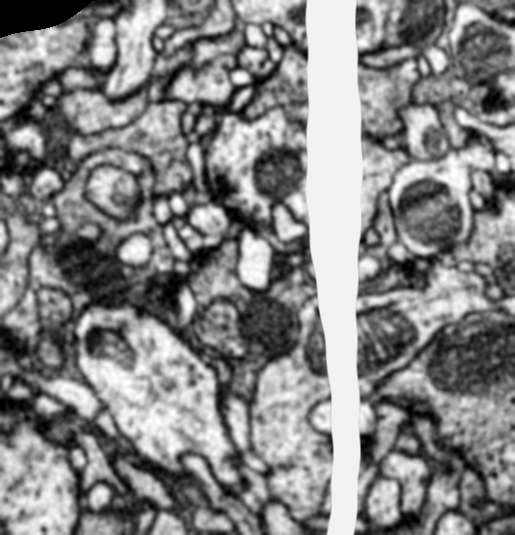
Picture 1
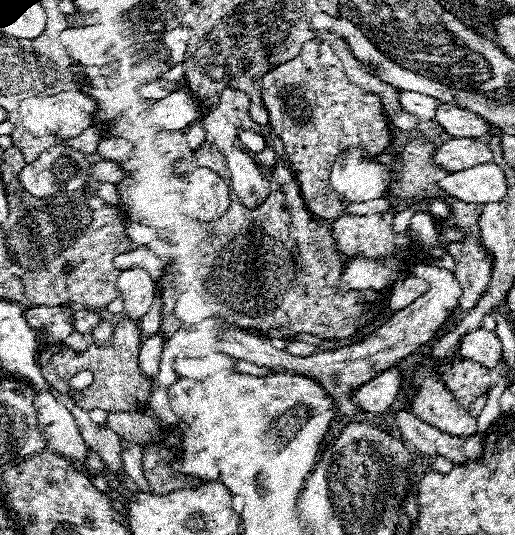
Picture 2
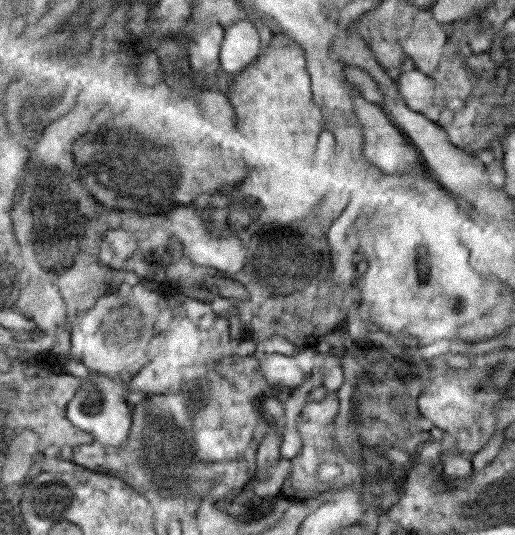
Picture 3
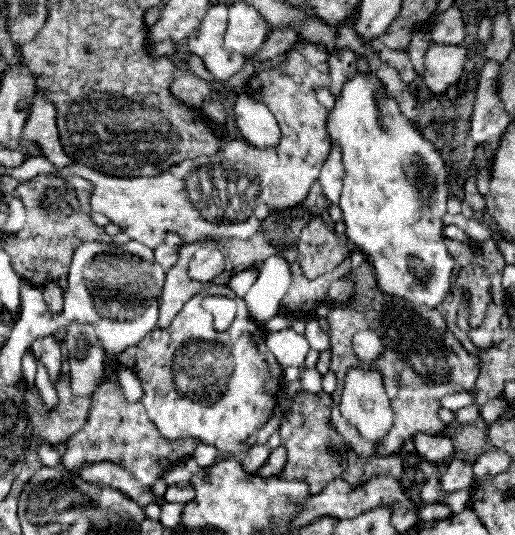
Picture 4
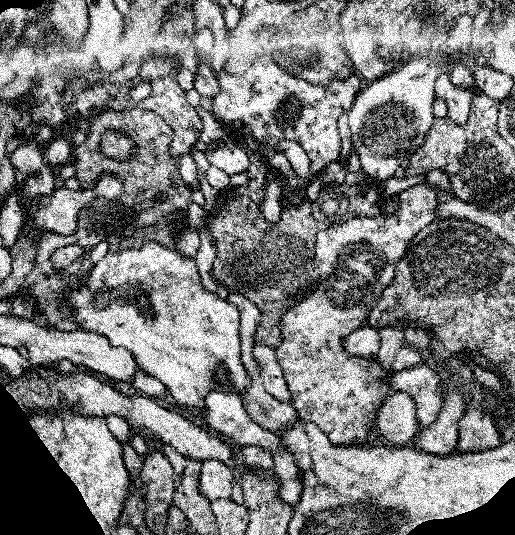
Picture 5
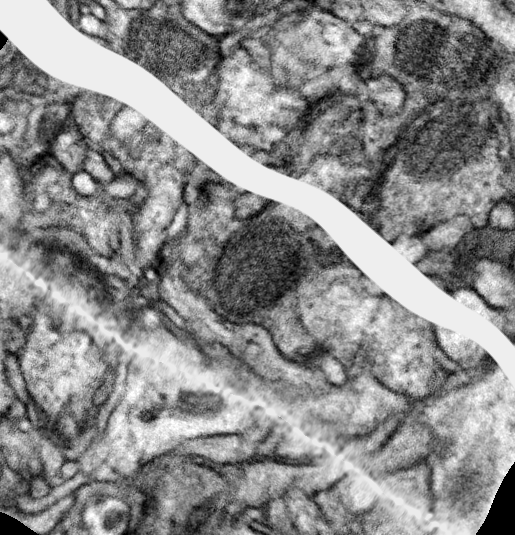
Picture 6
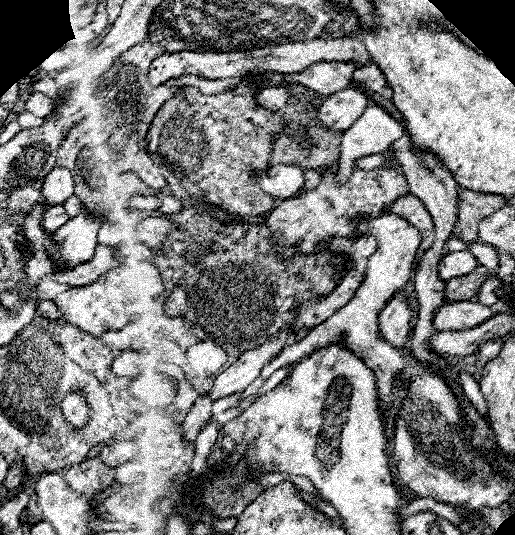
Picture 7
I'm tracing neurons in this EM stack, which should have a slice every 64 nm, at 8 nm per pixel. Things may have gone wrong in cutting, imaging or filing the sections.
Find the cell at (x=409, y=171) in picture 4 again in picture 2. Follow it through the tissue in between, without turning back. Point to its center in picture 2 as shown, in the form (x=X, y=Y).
(x=262, y=434)

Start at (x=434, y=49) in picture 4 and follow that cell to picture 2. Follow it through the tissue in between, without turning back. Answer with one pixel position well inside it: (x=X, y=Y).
(x=486, y=348)

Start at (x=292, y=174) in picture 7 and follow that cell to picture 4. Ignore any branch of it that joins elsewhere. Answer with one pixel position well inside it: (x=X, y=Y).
(x=257, y=123)

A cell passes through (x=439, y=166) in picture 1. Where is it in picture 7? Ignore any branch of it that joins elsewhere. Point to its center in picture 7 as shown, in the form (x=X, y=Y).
(x=81, y=231)

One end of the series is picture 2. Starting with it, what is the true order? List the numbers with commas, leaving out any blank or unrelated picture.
2, 7, 6, 3, 5, 1, 4

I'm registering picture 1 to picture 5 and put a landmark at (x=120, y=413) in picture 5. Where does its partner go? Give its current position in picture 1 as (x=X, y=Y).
(x=85, y=458)

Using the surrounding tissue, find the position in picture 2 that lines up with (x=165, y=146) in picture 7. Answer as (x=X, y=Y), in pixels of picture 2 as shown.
(x=282, y=95)

